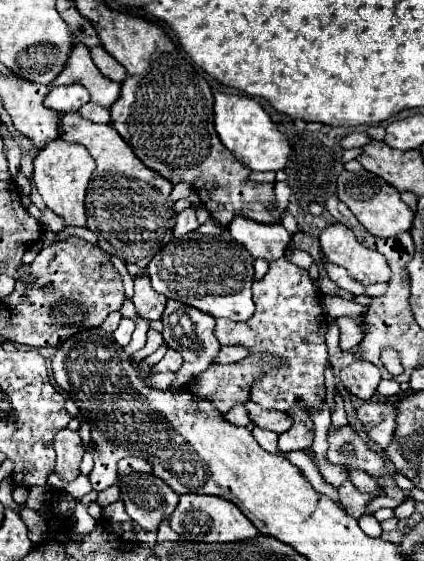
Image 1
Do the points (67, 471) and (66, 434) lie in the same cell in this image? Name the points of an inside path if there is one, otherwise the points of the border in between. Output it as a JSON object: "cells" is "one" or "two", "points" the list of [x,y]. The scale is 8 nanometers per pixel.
{"cells":"one","points":[[68,463]]}

